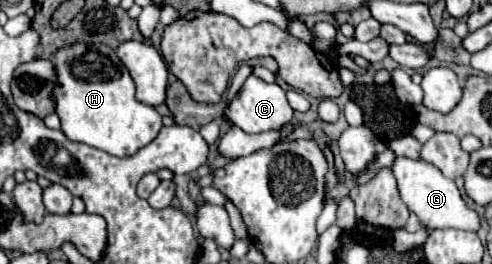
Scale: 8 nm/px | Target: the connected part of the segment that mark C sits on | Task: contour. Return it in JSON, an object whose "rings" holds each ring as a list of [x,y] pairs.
{"rings":[[[248,76],[248,80],[240,88],[240,92],[236,94],[236,98],[232,100],[230,110],[228,110],[228,118],[232,120],[232,124],[242,128],[248,134],[282,130],[286,124],[290,124],[292,116],[294,116],[294,110],[290,108],[284,90],[278,84],[266,84],[256,76]]]}

